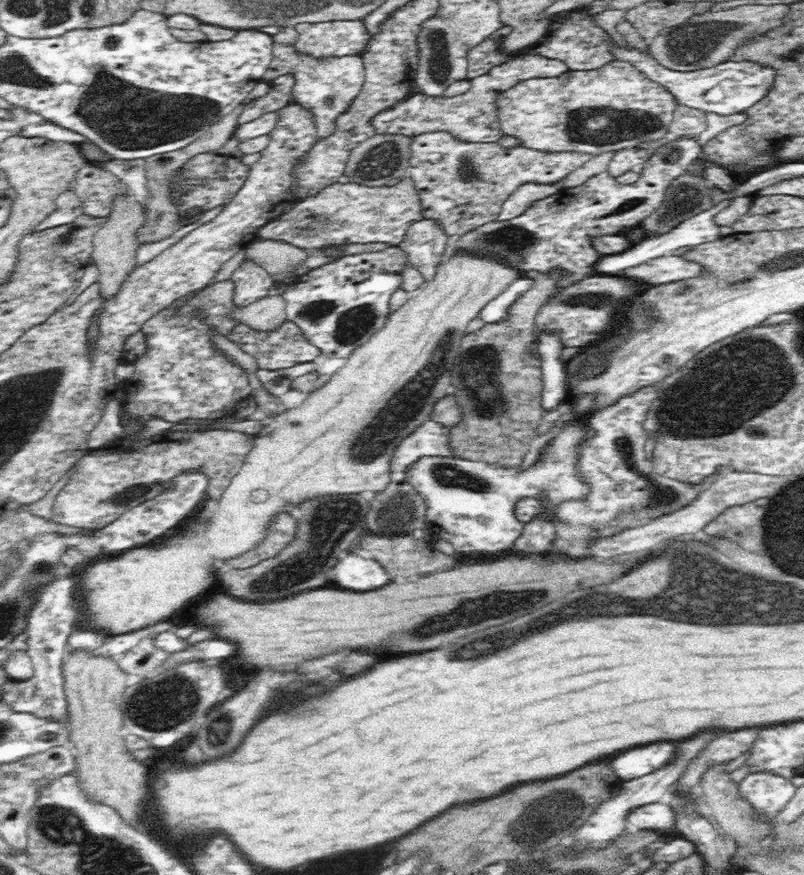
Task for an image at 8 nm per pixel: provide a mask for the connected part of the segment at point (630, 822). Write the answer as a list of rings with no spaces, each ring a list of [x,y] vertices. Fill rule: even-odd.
[[[656,802],[656,804],[648,804],[648,806],[640,806],[634,808],[628,816],[626,816],[626,826],[632,830],[654,830],[654,832],[664,832],[666,836],[672,834],[680,834],[676,828],[676,816],[672,812],[672,808],[664,802]]]

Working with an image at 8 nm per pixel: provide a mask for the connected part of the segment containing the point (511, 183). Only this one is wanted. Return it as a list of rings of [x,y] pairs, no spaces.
[[[428,132],[428,134],[420,134],[418,138],[412,140],[412,158],[410,158],[410,178],[414,180],[416,184],[416,190],[420,194],[420,200],[422,200],[422,208],[424,208],[424,220],[438,220],[444,228],[448,228],[448,222],[446,220],[464,220],[464,218],[474,218],[472,220],[472,230],[478,228],[482,224],[482,208],[486,208],[486,224],[488,222],[494,222],[498,220],[500,212],[502,212],[502,204],[504,200],[516,190],[516,186],[524,186],[524,182],[560,182],[560,178],[566,178],[568,174],[572,174],[574,170],[582,168],[586,162],[590,162],[594,158],[594,154],[584,154],[584,152],[560,152],[560,154],[550,154],[550,152],[538,152],[538,150],[526,150],[522,146],[502,146],[502,144],[474,144],[474,142],[464,142],[464,140],[458,140],[454,134],[448,134],[448,132]]]

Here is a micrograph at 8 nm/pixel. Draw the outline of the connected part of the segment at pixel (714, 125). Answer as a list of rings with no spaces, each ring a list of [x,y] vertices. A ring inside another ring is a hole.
[[[704,112],[708,120],[708,130],[704,134],[698,134],[698,146],[700,146],[700,156],[692,162],[690,174],[692,178],[706,178],[706,156],[704,156],[704,146],[716,138],[720,132],[726,132],[732,126],[742,126],[748,120],[748,114],[730,114],[730,116],[720,116],[714,112]]]

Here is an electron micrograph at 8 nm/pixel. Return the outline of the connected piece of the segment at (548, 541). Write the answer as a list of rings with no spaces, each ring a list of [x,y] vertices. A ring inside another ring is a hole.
[[[536,518],[524,526],[524,534],[516,542],[514,550],[520,556],[534,556],[534,554],[552,554],[554,540],[556,540],[556,526],[546,518]]]

